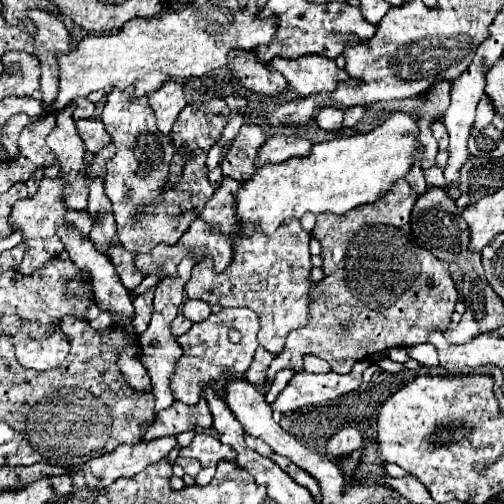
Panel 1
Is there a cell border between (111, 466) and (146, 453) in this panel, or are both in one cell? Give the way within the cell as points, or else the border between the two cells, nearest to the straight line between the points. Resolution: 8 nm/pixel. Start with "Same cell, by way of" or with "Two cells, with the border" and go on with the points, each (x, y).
Same cell, by way of (126, 461)

